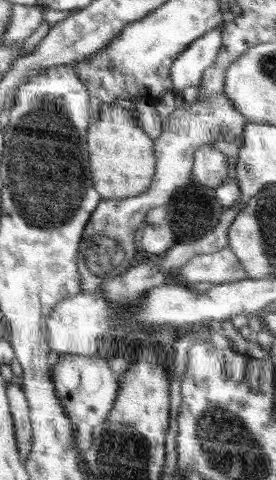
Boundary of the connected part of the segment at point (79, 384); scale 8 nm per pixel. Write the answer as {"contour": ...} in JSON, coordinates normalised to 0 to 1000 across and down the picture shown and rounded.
{"contour":[[[348,738],[236,740],[217,742],[210,756],[185,763],[185,779],[207,827],[268,888],[286,881],[366,888],[431,817],[431,785],[402,775],[402,765]]]}

